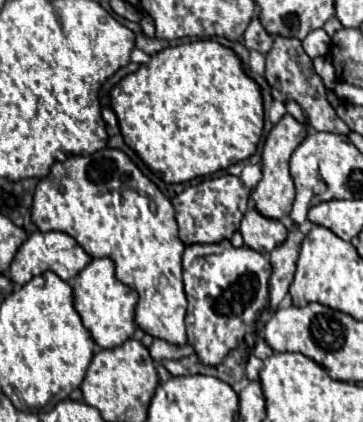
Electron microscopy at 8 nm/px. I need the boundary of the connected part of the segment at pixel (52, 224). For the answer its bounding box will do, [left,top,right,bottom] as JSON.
[32,147,186,345]

